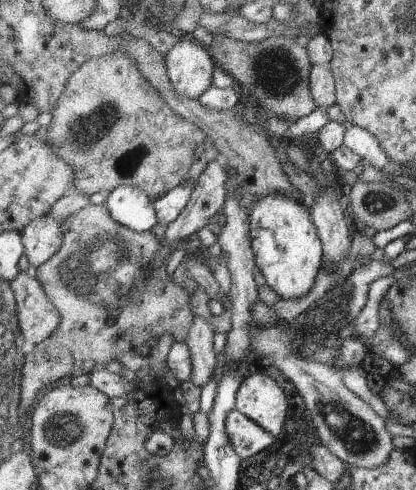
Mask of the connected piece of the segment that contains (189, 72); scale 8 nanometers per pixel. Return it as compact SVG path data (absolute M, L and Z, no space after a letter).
M180 34L179 41L173 45L164 59L171 86L179 96L198 99L207 89L212 87L214 60L209 53L209 48L199 44L191 36Z

